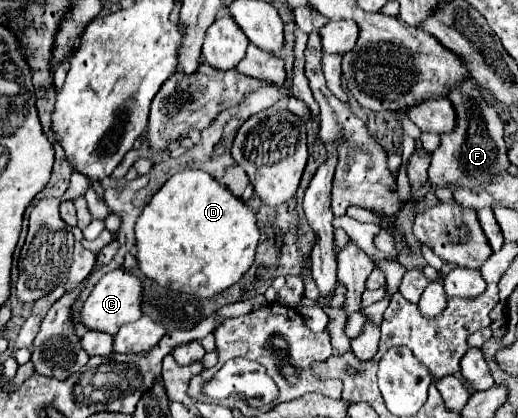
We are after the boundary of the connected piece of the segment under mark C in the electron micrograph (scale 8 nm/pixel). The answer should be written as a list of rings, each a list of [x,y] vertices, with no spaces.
[[[124,268],[108,272],[104,278],[100,278],[80,308],[80,322],[88,330],[106,332],[110,336],[114,336],[122,324],[134,322],[140,316],[142,316],[142,282]]]

